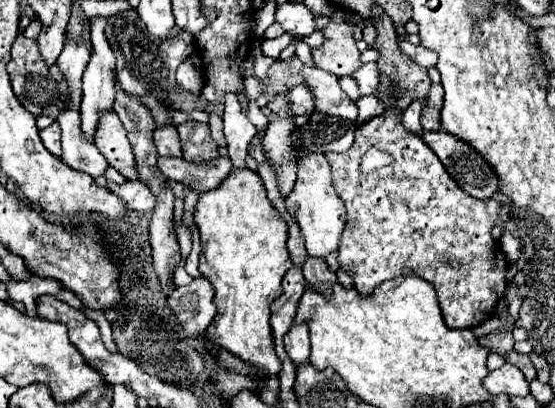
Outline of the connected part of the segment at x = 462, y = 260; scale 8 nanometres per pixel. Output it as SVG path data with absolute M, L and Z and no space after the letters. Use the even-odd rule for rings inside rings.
M389 108L379 116L369 118L355 130L355 142L347 152L327 152L331 164L333 188L345 202L347 224L339 246L339 266L353 276L355 290L361 296L371 296L373 290L391 278L411 270L433 284L443 320L449 328L475 328L491 318L497 302L505 296L507 268L503 250L491 236L491 228L499 220L499 200L475 200L465 194L441 166L439 158L429 150L419 134L405 130L401 124L403 112Z

